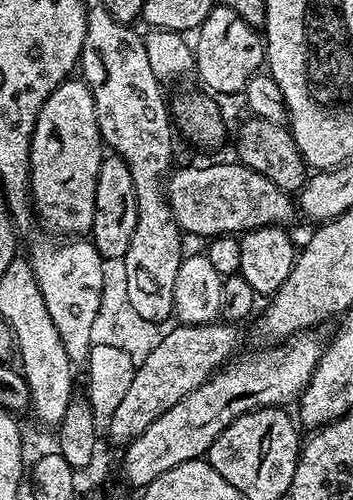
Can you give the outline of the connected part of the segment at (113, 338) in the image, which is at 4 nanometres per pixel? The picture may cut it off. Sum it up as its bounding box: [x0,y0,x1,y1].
[91,258,179,366]

